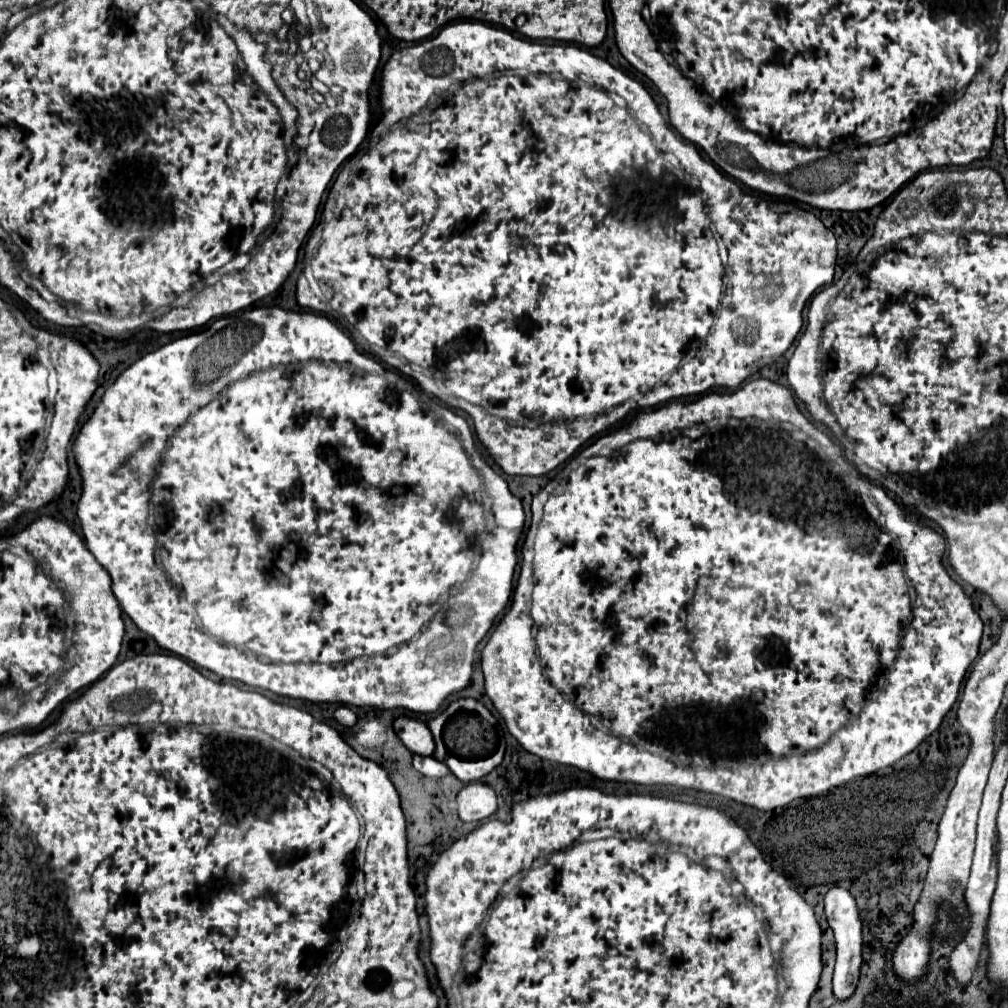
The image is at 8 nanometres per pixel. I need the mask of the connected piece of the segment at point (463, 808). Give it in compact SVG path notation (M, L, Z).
M471 782L457 794L457 804L463 822L481 822L497 810L497 796L489 784Z

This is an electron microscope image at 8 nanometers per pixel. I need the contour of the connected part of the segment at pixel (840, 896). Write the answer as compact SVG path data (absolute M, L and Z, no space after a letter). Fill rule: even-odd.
M831 886L825 894L825 916L829 922L829 928L835 932L837 942L837 964L833 974L833 992L839 1000L845 1000L853 994L855 984L859 980L859 966L861 966L861 918L855 904L853 894L843 886Z

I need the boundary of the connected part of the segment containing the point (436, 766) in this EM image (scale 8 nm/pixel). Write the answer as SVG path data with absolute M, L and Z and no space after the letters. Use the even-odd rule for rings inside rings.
M413 756L413 766L415 766L417 772L421 772L423 776L433 778L433 780L439 780L439 778L445 778L447 774L451 774L449 768L443 762L439 762L439 760L431 758L431 756L423 756L423 758Z

